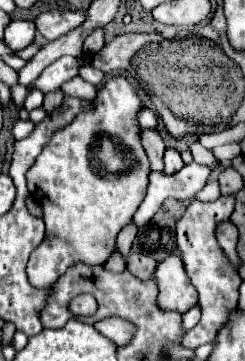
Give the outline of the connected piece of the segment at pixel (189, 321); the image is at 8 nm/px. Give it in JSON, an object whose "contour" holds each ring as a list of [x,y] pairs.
{"contour":[[[193,306],[193,308],[183,316],[183,330],[185,330],[185,332],[187,332],[187,330],[191,330],[191,328],[199,322],[199,316],[201,316],[199,306]]]}

